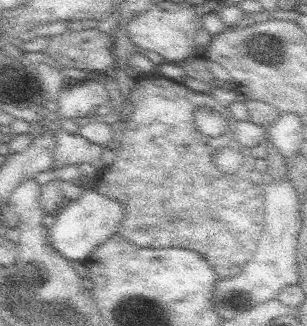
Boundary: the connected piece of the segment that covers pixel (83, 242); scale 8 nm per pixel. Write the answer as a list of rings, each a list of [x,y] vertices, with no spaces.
[[[96,185],[84,187],[82,195],[72,199],[70,203],[62,206],[55,214],[56,221],[50,227],[50,243],[56,251],[60,252],[70,261],[86,261],[102,242],[118,232],[120,222],[126,216],[126,207],[120,205],[118,199],[102,195]]]

